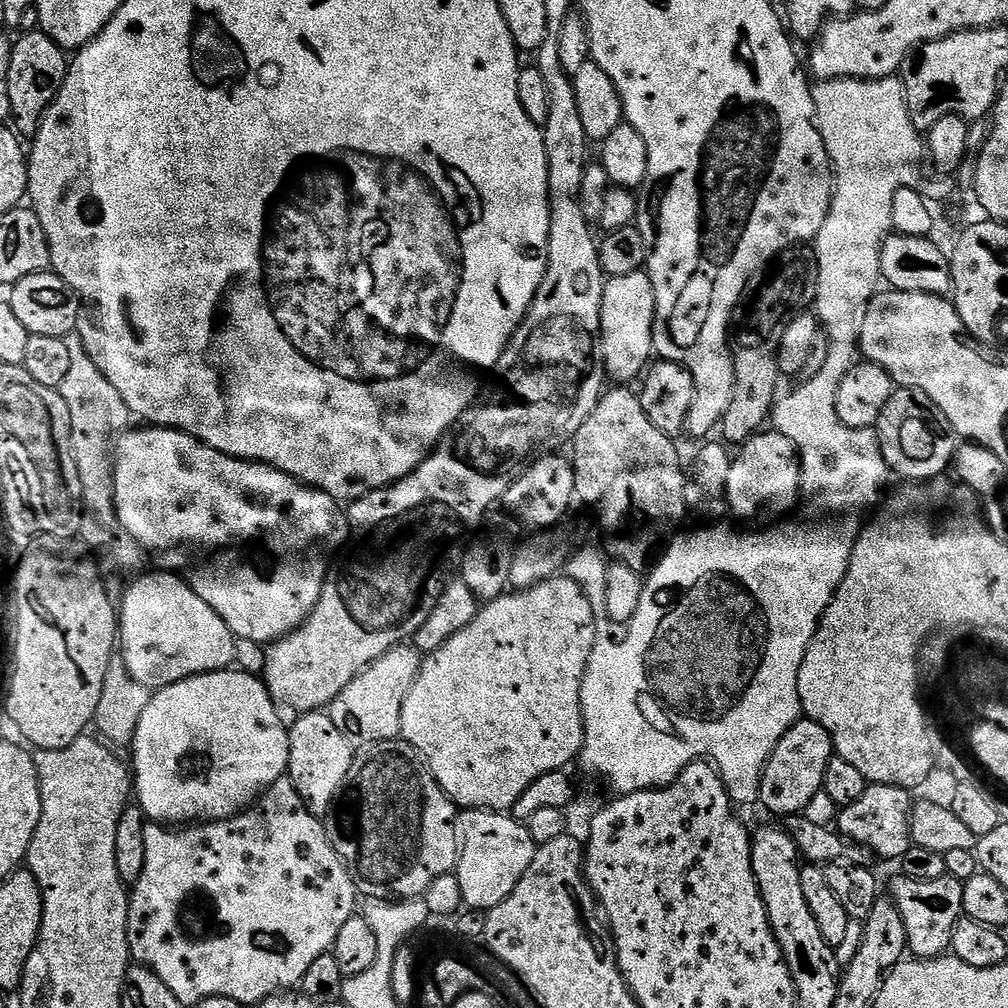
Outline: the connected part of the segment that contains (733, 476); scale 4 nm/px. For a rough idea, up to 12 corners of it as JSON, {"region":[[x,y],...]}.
{"region":[[761,430],[725,486],[731,515],[787,517],[802,496],[800,453]]}

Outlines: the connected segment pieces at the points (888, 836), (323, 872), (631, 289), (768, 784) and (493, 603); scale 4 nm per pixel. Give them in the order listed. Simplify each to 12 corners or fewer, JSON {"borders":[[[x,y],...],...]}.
{"borders":[[[869,783],[834,821],[873,857],[913,847],[909,789]],[[294,782],[145,826],[128,951],[181,1006],[303,985],[358,908]],[[647,271],[604,282],[600,350],[628,386],[654,356]],[[801,718],[774,746],[759,803],[787,818],[821,795],[834,749]],[[567,574],[427,653],[403,743],[507,813],[584,748],[598,625]]]}

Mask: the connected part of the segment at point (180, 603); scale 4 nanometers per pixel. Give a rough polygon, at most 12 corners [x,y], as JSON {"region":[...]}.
{"region":[[167,570],[118,604],[118,648],[149,690],[231,669],[237,639]]}

